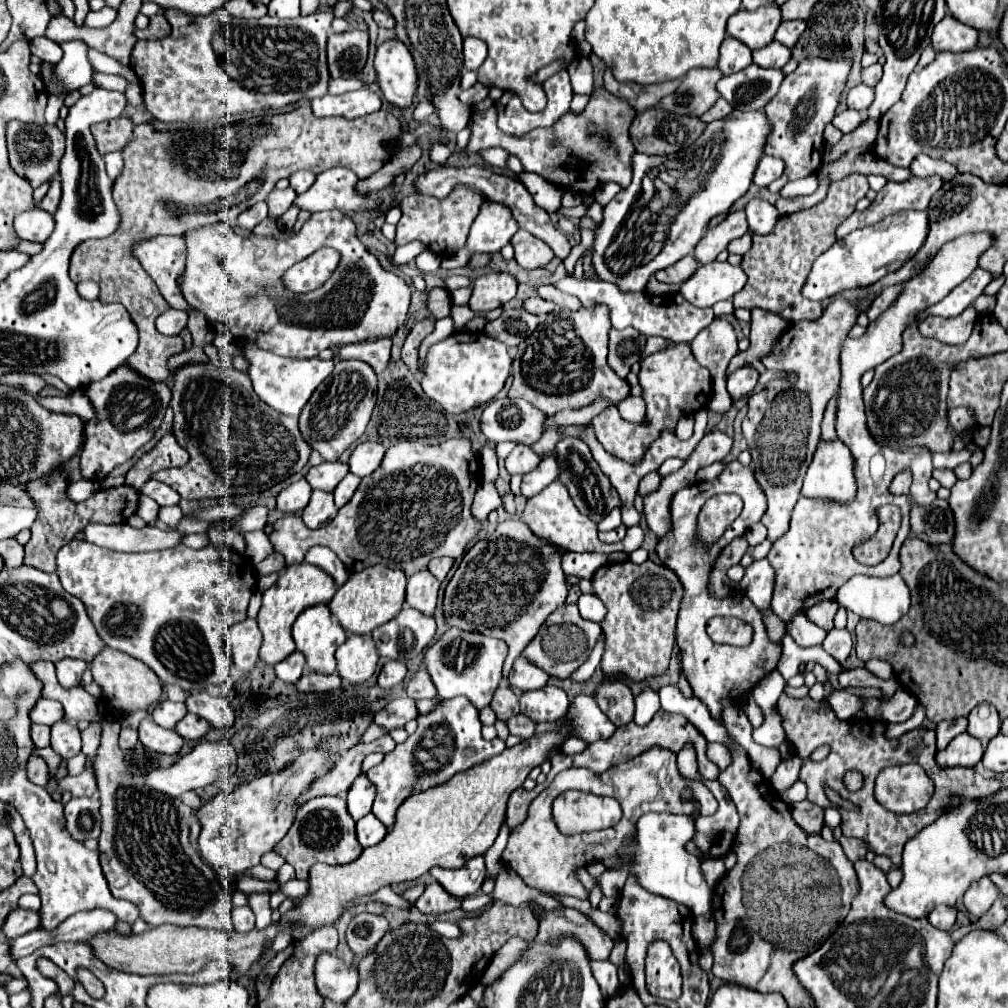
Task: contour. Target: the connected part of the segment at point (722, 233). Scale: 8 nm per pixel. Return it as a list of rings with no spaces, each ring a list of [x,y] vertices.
[[[743,210],[729,212],[723,222],[719,222],[719,224],[713,226],[711,230],[707,230],[705,236],[699,240],[699,244],[695,246],[695,258],[697,258],[701,264],[713,262],[719,252],[727,250],[727,244],[729,244],[731,240],[741,238],[743,234],[747,234],[745,212],[743,212]]]

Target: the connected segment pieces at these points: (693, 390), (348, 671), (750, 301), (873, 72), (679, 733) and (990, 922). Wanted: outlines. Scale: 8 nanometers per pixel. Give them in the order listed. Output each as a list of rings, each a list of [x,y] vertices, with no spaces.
[[[673,344],[667,350],[655,352],[641,360],[639,386],[641,386],[641,396],[647,404],[645,422],[635,424],[635,422],[623,420],[615,406],[605,408],[601,414],[597,414],[591,420],[595,438],[599,440],[599,444],[611,456],[621,458],[623,462],[629,462],[629,464],[639,464],[647,448],[661,436],[663,430],[673,432],[677,422],[683,416],[695,414],[707,406],[711,398],[711,390],[713,390],[713,378],[711,378],[711,372],[693,358],[691,348],[687,344]]]
[[[349,636],[337,648],[337,674],[351,682],[363,684],[375,672],[379,654],[371,636]]]
[[[851,174],[843,180],[837,180],[835,186],[831,186],[831,194],[811,210],[801,210],[795,214],[781,216],[767,236],[753,236],[753,248],[743,256],[743,272],[747,274],[747,286],[735,294],[733,304],[735,308],[765,308],[781,318],[787,318],[791,322],[797,320],[817,320],[821,316],[821,302],[811,302],[801,296],[803,282],[815,262],[817,256],[821,256],[825,250],[829,250],[835,244],[835,228],[851,216],[855,210],[855,202],[861,200],[869,190],[867,176]]]
[[[877,62],[877,64],[869,66],[869,68],[863,68],[861,74],[863,74],[863,84],[877,86],[877,82],[881,80],[881,74],[883,74],[883,66]]]
[[[659,710],[659,712],[655,714],[655,718],[653,718],[647,726],[631,724],[631,726],[625,726],[625,728],[617,728],[611,738],[607,738],[607,740],[597,740],[597,742],[589,744],[581,754],[567,756],[561,754],[561,752],[556,752],[550,759],[551,772],[547,774],[547,782],[551,782],[559,772],[567,770],[567,768],[587,768],[587,770],[591,770],[591,772],[595,772],[595,774],[603,774],[603,772],[607,772],[611,766],[623,764],[623,762],[627,762],[627,760],[633,760],[633,758],[641,756],[643,752],[651,750],[653,746],[661,746],[661,748],[671,750],[673,754],[679,754],[685,744],[693,744],[693,748],[695,748],[697,764],[699,764],[699,774],[701,774],[705,780],[717,780],[719,768],[717,768],[711,760],[707,760],[707,756],[705,756],[707,740],[689,724],[689,720],[687,720],[683,714],[667,714],[667,712]]]
[[[999,898],[999,900],[985,912],[983,918],[971,922],[969,926],[951,930],[951,938],[957,942],[963,934],[973,932],[973,930],[991,930],[991,932],[995,932],[1001,924],[1005,924],[1005,920],[1007,920],[1007,902],[1003,902],[1003,898]]]

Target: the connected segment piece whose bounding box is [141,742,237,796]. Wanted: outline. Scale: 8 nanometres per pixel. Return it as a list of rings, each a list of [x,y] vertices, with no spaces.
[[[201,742],[189,754],[181,756],[175,764],[167,766],[167,768],[157,766],[157,768],[145,772],[141,778],[147,788],[153,788],[153,790],[169,794],[169,796],[179,796],[187,790],[205,788],[219,776],[231,776],[235,772],[235,758],[237,758],[235,748],[229,742]]]

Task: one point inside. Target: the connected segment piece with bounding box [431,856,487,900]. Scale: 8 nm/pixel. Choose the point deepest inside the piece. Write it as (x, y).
(466, 880)

